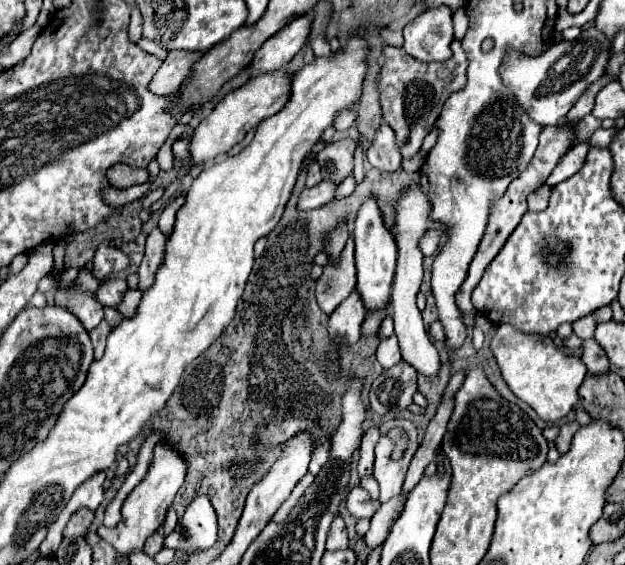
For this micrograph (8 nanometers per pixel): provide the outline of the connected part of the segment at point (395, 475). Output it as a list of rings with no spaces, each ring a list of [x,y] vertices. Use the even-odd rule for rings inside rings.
[[[394,418],[394,420],[388,420],[388,422],[382,422],[380,424],[380,432],[382,432],[382,438],[376,446],[376,462],[374,462],[374,478],[378,480],[380,484],[380,502],[386,502],[394,496],[400,494],[400,488],[402,488],[402,480],[406,476],[406,470],[410,466],[410,460],[414,456],[414,452],[418,450],[418,442],[416,442],[416,426],[406,420],[406,418]],[[392,428],[404,428],[410,436],[410,444],[408,444],[408,452],[404,454],[402,460],[394,460],[392,458],[392,440],[388,438],[388,432]]]

